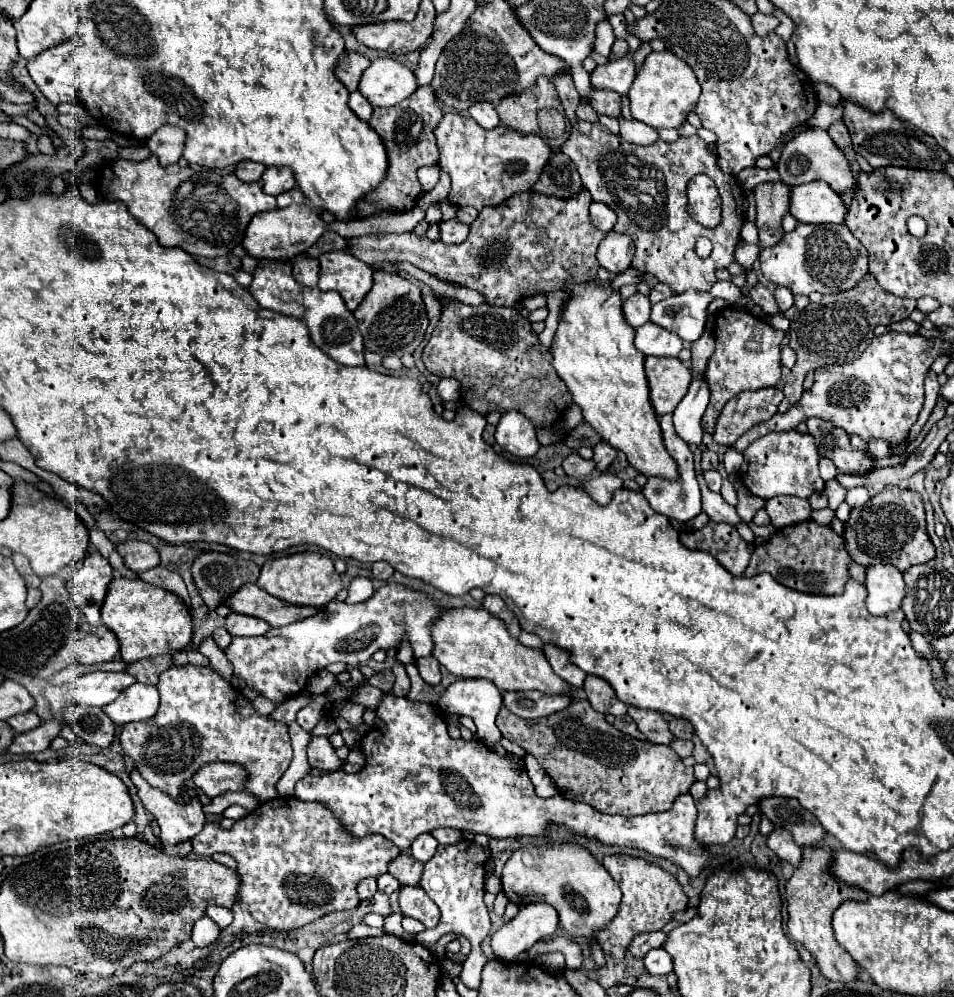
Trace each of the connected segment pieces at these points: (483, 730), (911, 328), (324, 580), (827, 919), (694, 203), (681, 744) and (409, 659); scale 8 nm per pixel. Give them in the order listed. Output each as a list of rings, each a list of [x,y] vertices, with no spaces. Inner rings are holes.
[[[461,679],[443,691],[437,705],[447,715],[455,713],[459,717],[471,717],[477,725],[479,741],[487,743],[487,747],[493,747],[503,739],[501,731],[495,725],[501,701],[503,695],[497,687],[493,687],[493,683],[487,683],[483,679]]]
[[[905,319],[900,322],[893,323],[891,325],[888,325],[888,327],[892,331],[896,332],[906,332],[906,333],[918,333],[919,325],[910,319]]]
[[[297,553],[265,561],[257,585],[269,595],[283,599],[285,603],[303,605],[303,607],[325,607],[327,603],[335,601],[337,593],[343,589],[341,577],[339,573],[335,573],[333,561],[319,553]]]
[[[813,847],[805,849],[803,861],[799,867],[793,871],[793,877],[785,885],[785,897],[787,897],[787,909],[789,909],[789,937],[797,943],[801,943],[815,959],[819,965],[821,973],[829,981],[857,981],[859,971],[857,963],[843,953],[843,947],[835,943],[833,927],[831,927],[831,917],[833,911],[845,903],[845,901],[867,901],[869,895],[865,891],[859,891],[855,887],[847,887],[845,883],[835,883],[831,881],[831,875],[827,875],[827,863],[831,861],[831,849],[827,847]]]
[[[705,174],[694,176],[687,183],[687,197],[689,197],[687,211],[691,219],[709,229],[721,225],[721,197],[711,178]]]
[[[675,739],[671,743],[671,749],[679,755],[679,757],[689,757],[693,753],[693,743],[691,741],[681,741],[681,739]]]
[[[403,637],[403,643],[397,652],[396,658],[399,662],[406,664],[416,664],[416,659],[413,655],[411,645],[407,637]]]

